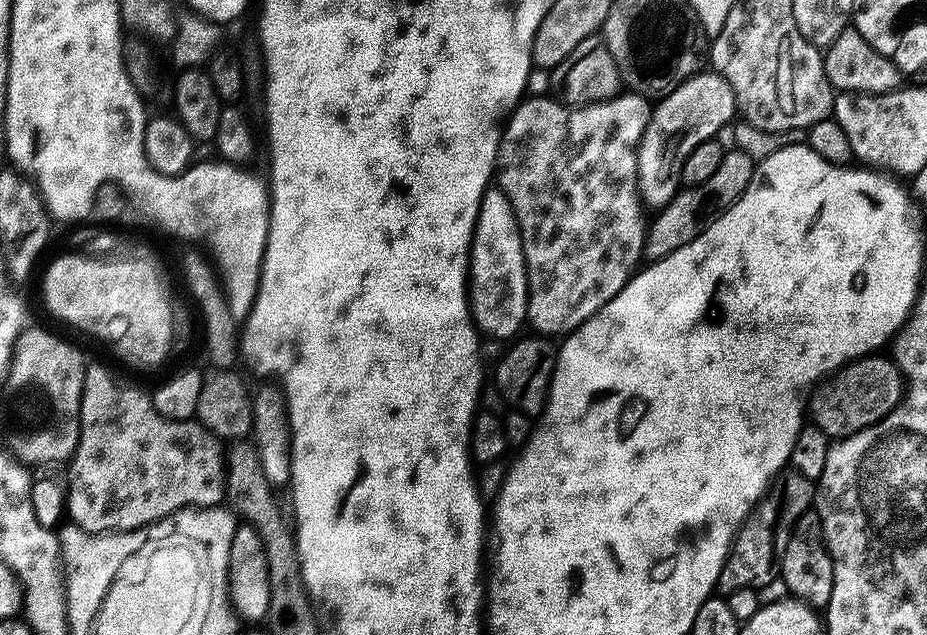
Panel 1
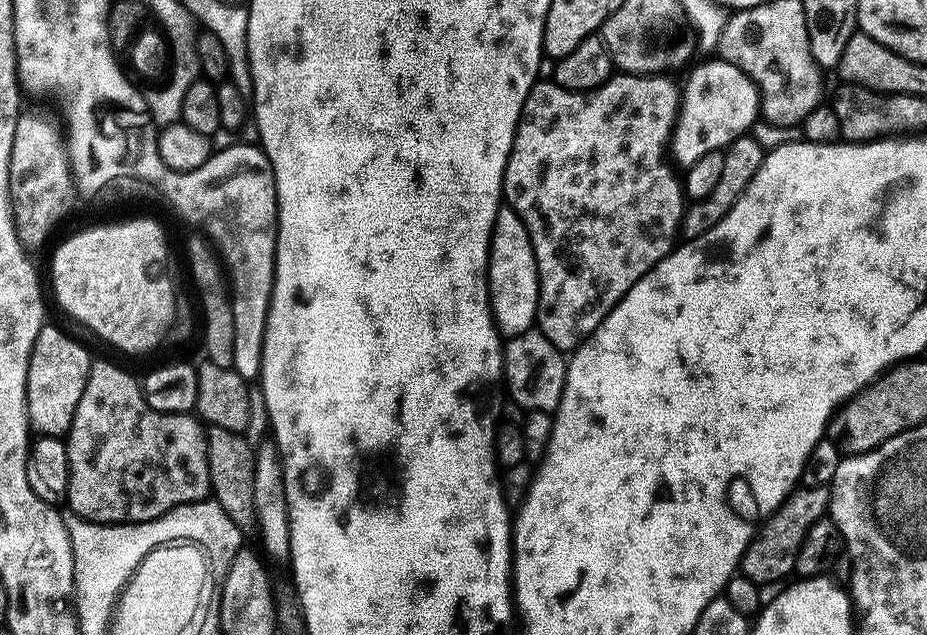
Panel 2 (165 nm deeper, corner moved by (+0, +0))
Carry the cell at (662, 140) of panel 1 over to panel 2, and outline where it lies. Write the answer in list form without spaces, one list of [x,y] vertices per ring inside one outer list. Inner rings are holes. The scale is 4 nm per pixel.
[[[713,58],[713,60],[706,61],[705,64],[698,65],[689,74],[688,81],[683,81],[682,84],[680,111],[672,132],[672,143],[670,145],[670,152],[675,163],[691,166],[694,162],[698,162],[698,158],[727,148],[733,140],[745,135],[760,115],[760,91],[756,88],[756,83],[741,68],[727,64],[719,58]]]

